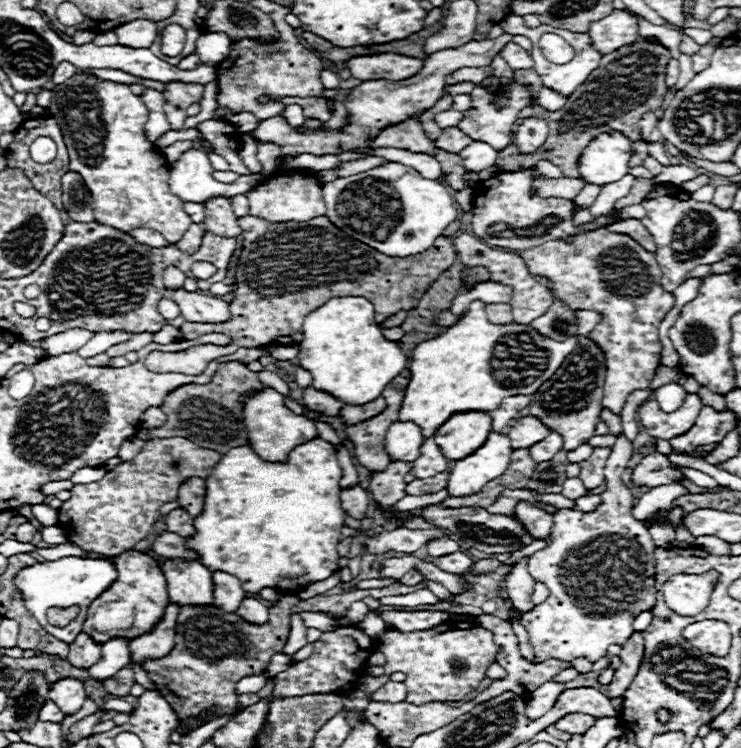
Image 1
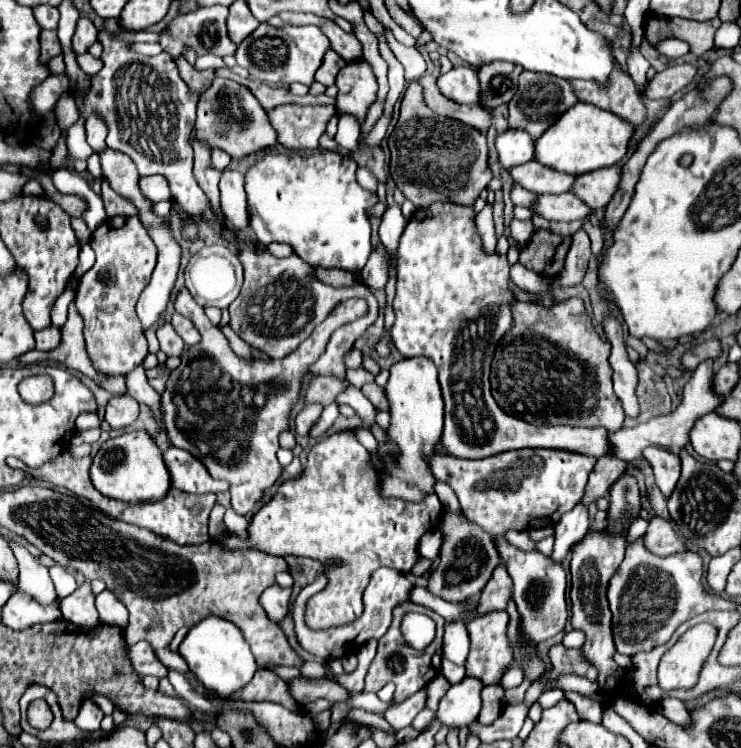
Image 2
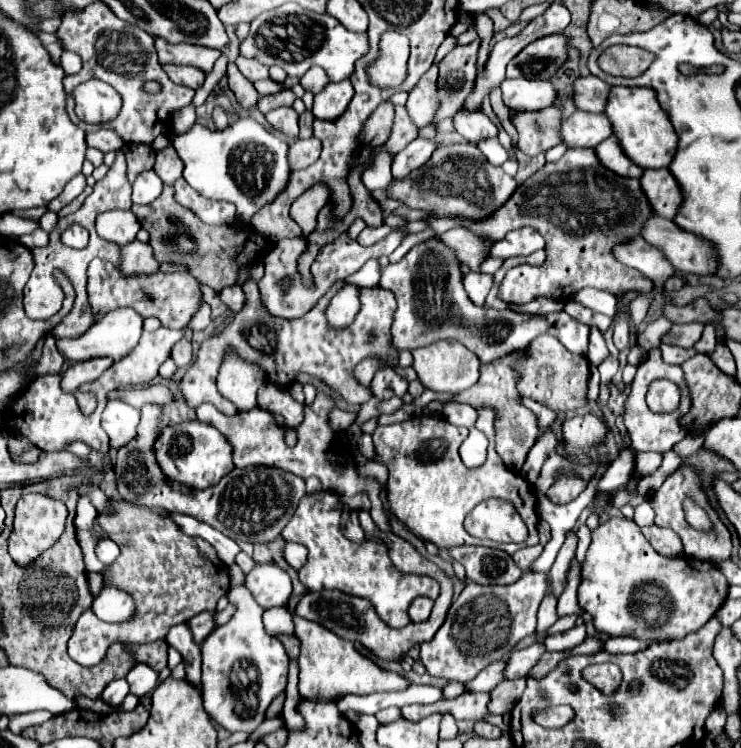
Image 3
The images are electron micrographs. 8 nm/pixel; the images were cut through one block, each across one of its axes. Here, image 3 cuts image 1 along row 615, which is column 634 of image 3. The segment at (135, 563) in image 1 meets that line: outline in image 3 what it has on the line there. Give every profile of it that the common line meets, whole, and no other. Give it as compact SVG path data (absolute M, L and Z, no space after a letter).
M614 86L610 90L604 114L612 124L614 136L618 138L622 152L634 164L638 164L640 168L666 168L670 164L676 150L676 134L670 126L670 120L666 118L666 112L658 106L654 90Z

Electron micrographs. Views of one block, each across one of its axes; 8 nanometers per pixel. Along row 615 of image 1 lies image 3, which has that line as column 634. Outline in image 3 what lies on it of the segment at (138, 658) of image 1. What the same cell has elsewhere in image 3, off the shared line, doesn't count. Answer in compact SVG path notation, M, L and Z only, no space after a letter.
M614 136L606 138L604 142L600 142L600 144L594 148L594 152L596 152L600 164L602 164L604 168L616 172L618 176L638 178L638 176L642 174L642 168L636 166L634 162L630 162L630 160L624 156L624 152L622 152L622 148L618 146L618 142L616 142Z

